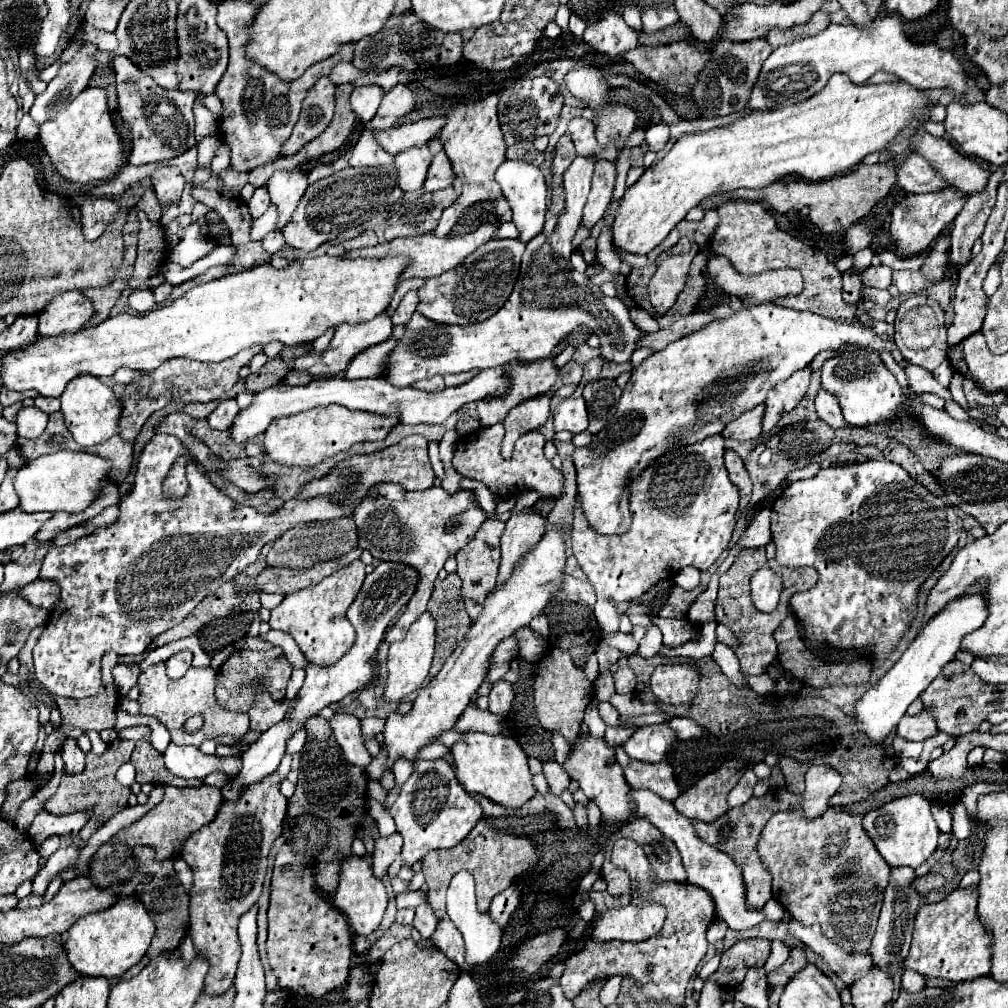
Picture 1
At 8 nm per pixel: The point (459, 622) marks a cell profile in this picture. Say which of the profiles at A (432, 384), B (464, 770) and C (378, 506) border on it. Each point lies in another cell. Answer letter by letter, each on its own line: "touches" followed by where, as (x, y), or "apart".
A: apart
B: apart
C: touches (431, 593)

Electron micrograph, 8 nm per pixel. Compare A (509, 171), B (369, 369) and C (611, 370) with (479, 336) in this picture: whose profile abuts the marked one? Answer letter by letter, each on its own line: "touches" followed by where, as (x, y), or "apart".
A: touches (534, 237)
B: touches (384, 360)
C: touches (617, 362)

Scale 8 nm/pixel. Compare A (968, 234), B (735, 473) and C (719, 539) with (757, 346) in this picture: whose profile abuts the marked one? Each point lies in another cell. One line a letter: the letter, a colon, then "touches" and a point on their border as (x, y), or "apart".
A: apart
B: apart
C: touches (629, 490)

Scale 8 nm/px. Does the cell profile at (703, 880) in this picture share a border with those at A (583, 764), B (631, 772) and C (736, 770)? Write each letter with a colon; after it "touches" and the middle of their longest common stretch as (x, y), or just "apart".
A: touches (633, 802)
B: touches (653, 792)
C: touches (680, 812)

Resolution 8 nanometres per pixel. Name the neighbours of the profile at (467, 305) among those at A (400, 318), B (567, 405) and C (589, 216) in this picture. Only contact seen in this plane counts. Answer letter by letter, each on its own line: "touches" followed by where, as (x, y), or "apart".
A: touches (417, 300)
B: apart
C: apart

